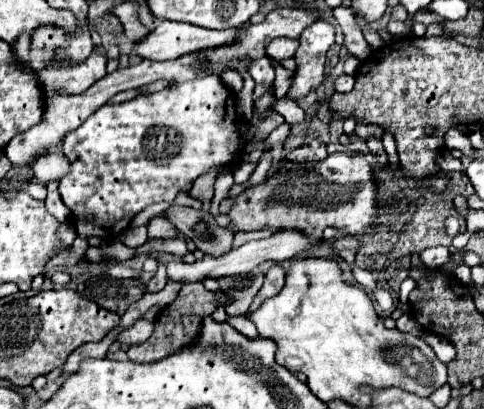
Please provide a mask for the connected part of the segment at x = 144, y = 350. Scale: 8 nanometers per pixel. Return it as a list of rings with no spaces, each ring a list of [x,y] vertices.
[[[196,282],[196,284],[192,284],[192,286],[182,286],[182,290],[178,292],[176,300],[174,300],[170,306],[166,306],[166,308],[162,310],[162,314],[156,318],[152,336],[150,336],[146,342],[142,342],[142,344],[132,344],[132,346],[128,348],[128,352],[126,352],[128,358],[130,358],[132,362],[156,362],[156,360],[160,360],[160,358],[172,354],[174,350],[180,350],[182,346],[188,346],[188,344],[196,338],[196,334],[198,334],[198,330],[200,330],[202,318],[204,318],[204,316],[210,316],[210,314],[216,310],[218,304],[228,304],[228,302],[230,302],[228,296],[208,292],[208,290],[202,286],[202,282]]]

